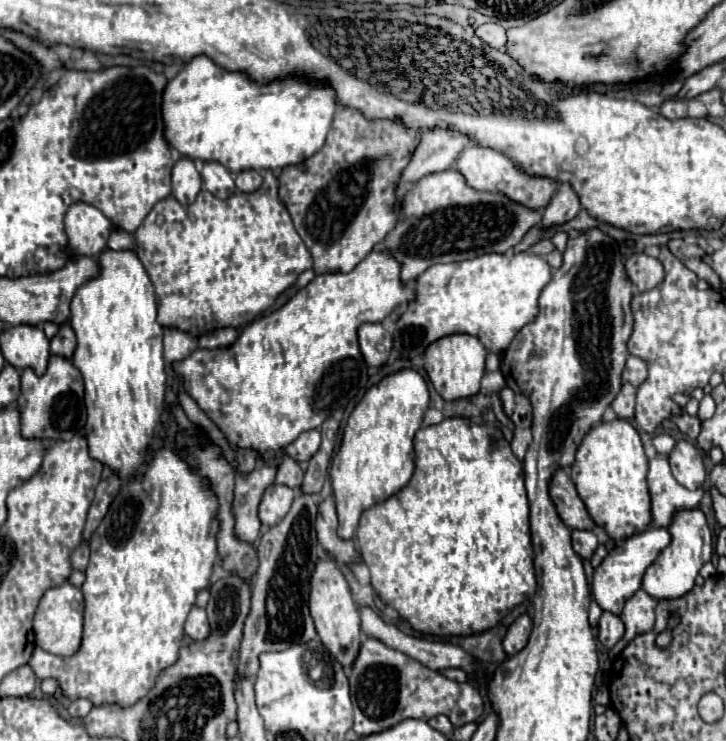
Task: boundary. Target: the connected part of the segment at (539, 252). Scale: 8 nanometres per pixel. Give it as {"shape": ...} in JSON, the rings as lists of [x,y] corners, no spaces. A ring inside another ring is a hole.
{"shape":[[[542,238],[540,242],[536,242],[534,246],[530,246],[530,254],[536,254],[536,256],[544,256],[544,254],[550,254],[554,250],[554,246],[552,246],[552,242],[548,240],[548,238]]]}

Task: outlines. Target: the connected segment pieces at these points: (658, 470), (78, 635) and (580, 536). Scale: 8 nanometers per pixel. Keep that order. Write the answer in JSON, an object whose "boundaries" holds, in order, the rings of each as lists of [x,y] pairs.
{"boundaries":[[[[660,454],[650,460],[648,490],[652,498],[652,526],[660,524],[660,528],[672,522],[674,512],[696,508],[704,494],[702,488],[690,492],[680,486],[670,472],[668,460]]],[[[70,582],[50,588],[42,596],[36,616],[34,616],[36,644],[50,654],[58,654],[58,656],[76,654],[80,648],[80,642],[82,642],[82,612],[84,612],[84,598],[82,598],[80,588],[72,586]]],[[[572,530],[572,546],[574,546],[574,550],[582,558],[590,560],[592,554],[594,554],[594,550],[596,550],[596,546],[598,546],[598,540],[596,540],[594,532],[588,532],[588,530]]]]}

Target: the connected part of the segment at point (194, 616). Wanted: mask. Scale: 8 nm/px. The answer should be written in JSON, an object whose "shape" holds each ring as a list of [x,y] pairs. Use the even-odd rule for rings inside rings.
{"shape":[[[194,606],[186,618],[186,624],[184,624],[184,632],[186,636],[190,636],[192,640],[204,640],[210,632],[210,624],[208,624],[208,616],[202,608]]]}

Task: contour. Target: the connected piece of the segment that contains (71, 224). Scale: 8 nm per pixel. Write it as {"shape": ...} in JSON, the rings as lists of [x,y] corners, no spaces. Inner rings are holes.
{"shape":[[[74,202],[64,216],[70,248],[78,256],[98,256],[112,232],[110,220],[88,202]]]}

